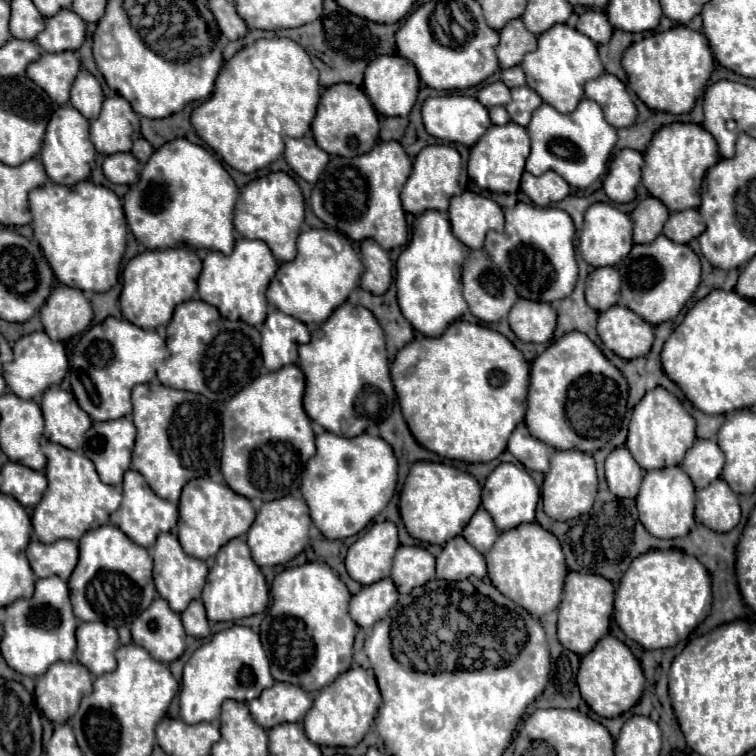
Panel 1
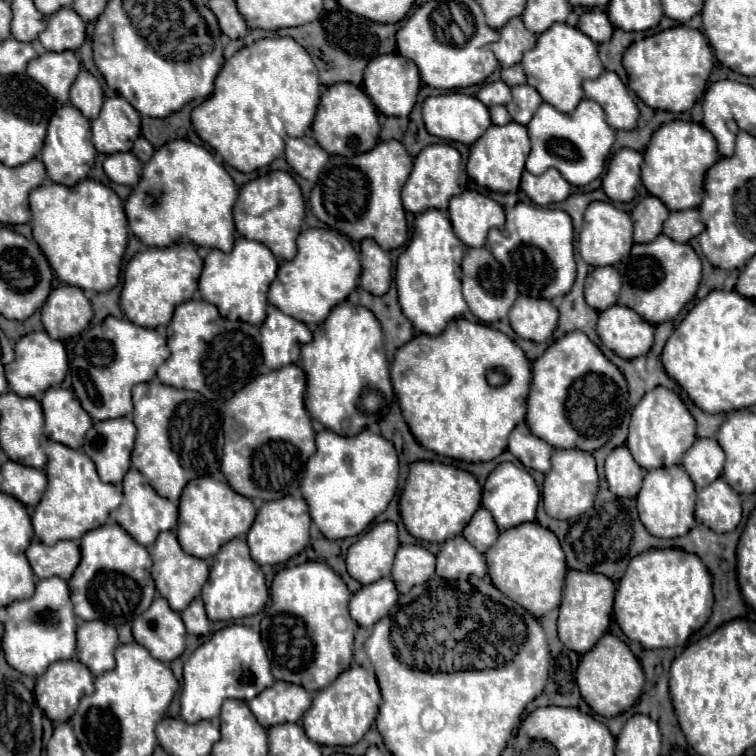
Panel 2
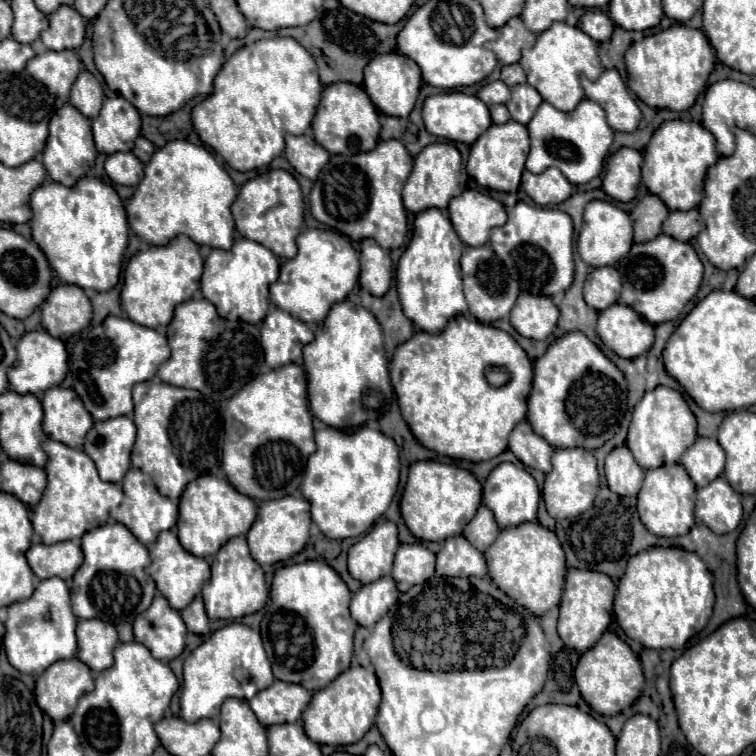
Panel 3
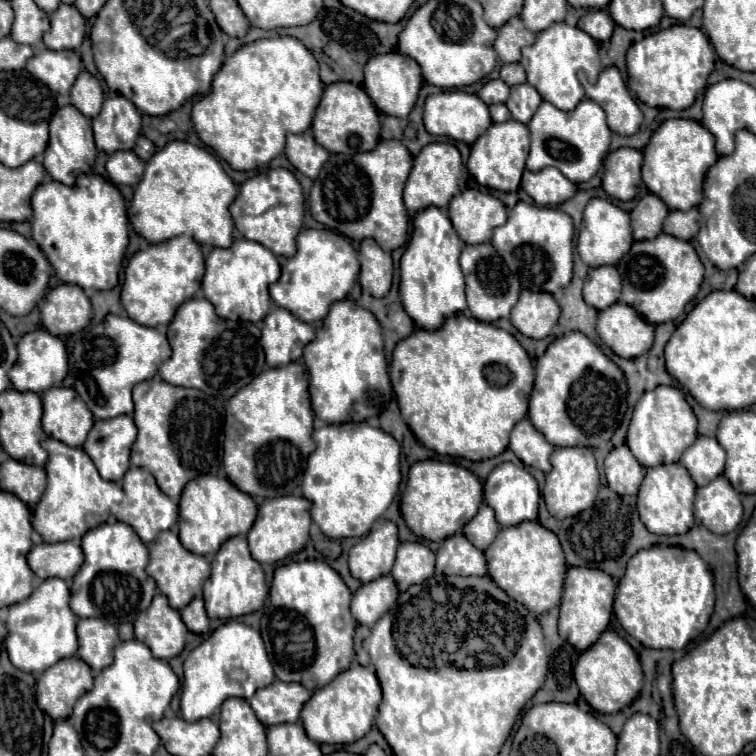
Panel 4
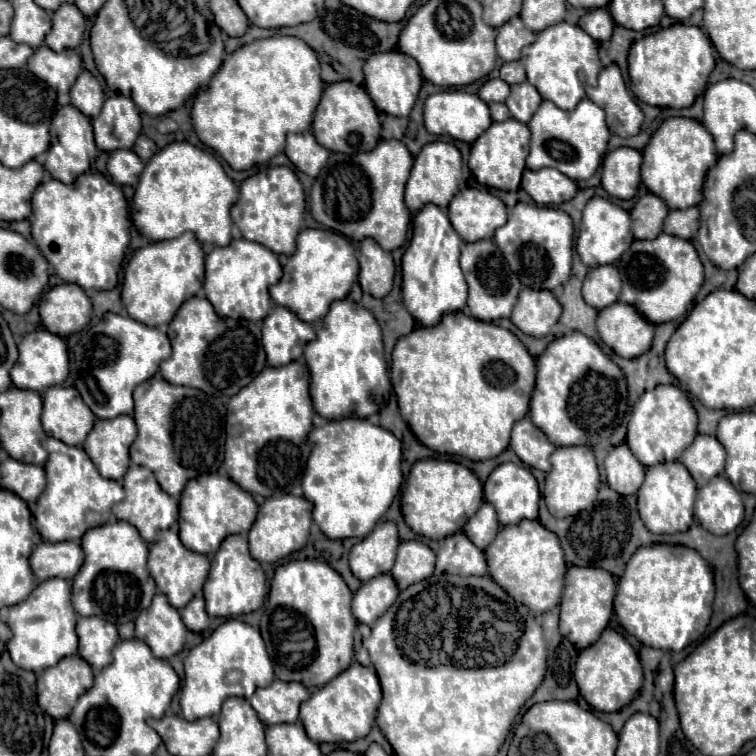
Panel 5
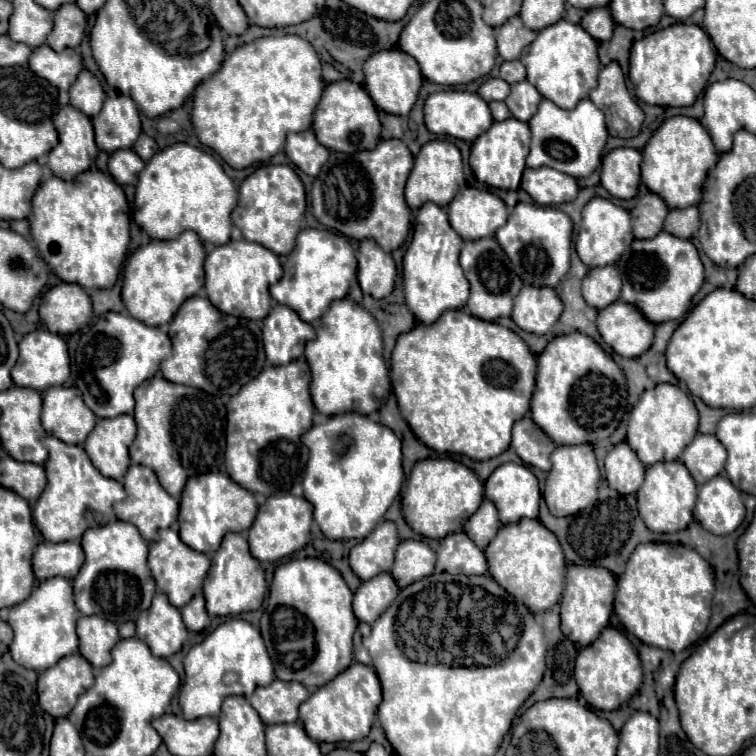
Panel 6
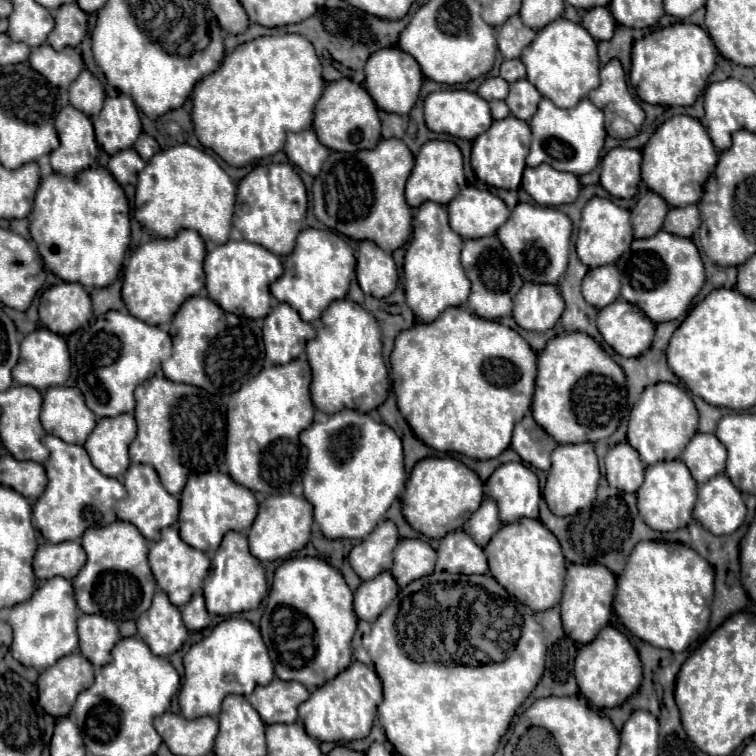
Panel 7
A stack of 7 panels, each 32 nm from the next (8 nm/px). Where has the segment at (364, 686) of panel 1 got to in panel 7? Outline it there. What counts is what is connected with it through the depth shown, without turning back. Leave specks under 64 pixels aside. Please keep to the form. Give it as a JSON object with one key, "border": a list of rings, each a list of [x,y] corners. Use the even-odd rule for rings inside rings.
{"border":[[[352,662],[340,676],[330,680],[328,684],[316,688],[310,698],[300,704],[298,714],[304,722],[306,732],[320,742],[350,742],[368,736],[374,718],[376,706],[382,700],[382,684],[372,666],[362,662]]]}

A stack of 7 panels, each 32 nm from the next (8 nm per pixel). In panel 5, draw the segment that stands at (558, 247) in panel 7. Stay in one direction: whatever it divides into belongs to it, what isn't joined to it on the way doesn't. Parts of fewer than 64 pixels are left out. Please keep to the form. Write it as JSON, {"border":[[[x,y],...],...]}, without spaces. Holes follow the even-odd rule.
{"border":[[[518,202],[508,216],[508,222],[496,230],[494,240],[500,252],[504,252],[508,264],[512,264],[512,272],[520,276],[524,286],[554,290],[570,276],[572,234],[572,218],[566,212],[558,208]]]}

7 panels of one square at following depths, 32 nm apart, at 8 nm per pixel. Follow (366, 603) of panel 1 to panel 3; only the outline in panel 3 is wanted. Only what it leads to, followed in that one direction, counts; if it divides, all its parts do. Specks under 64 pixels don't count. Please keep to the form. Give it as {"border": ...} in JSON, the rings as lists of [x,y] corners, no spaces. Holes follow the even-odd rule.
{"border":[[[384,576],[376,582],[364,584],[358,592],[352,594],[350,614],[360,626],[374,626],[392,604],[396,604],[400,592],[392,580],[392,576]]]}

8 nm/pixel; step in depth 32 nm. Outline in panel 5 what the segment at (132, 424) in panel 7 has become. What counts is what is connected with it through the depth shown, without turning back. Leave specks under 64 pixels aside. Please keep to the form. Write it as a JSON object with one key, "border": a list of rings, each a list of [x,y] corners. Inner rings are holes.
{"border":[[[116,416],[112,420],[96,420],[92,432],[84,442],[84,450],[104,478],[122,480],[128,470],[128,448],[136,438],[136,424],[132,416]]]}

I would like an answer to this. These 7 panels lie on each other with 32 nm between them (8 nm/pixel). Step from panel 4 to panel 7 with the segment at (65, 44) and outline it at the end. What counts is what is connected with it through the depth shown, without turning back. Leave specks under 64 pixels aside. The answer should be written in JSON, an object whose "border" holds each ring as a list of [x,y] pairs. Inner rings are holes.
{"border":[[[62,4],[56,10],[54,20],[56,20],[56,28],[48,34],[48,42],[52,44],[52,48],[80,46],[88,28],[86,12],[78,4]]]}

